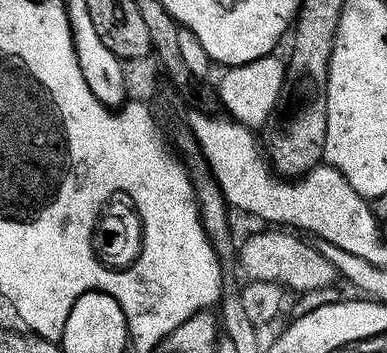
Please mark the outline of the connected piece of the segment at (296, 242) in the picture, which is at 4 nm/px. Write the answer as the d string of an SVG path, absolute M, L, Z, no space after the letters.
M265 228L263 232L255 232L249 235L239 250L239 260L244 274L248 281L269 281L282 287L289 287L302 294L309 290L317 290L332 287L338 279L338 272L331 262L323 255L322 251L316 247L303 242L300 235L281 228Z

